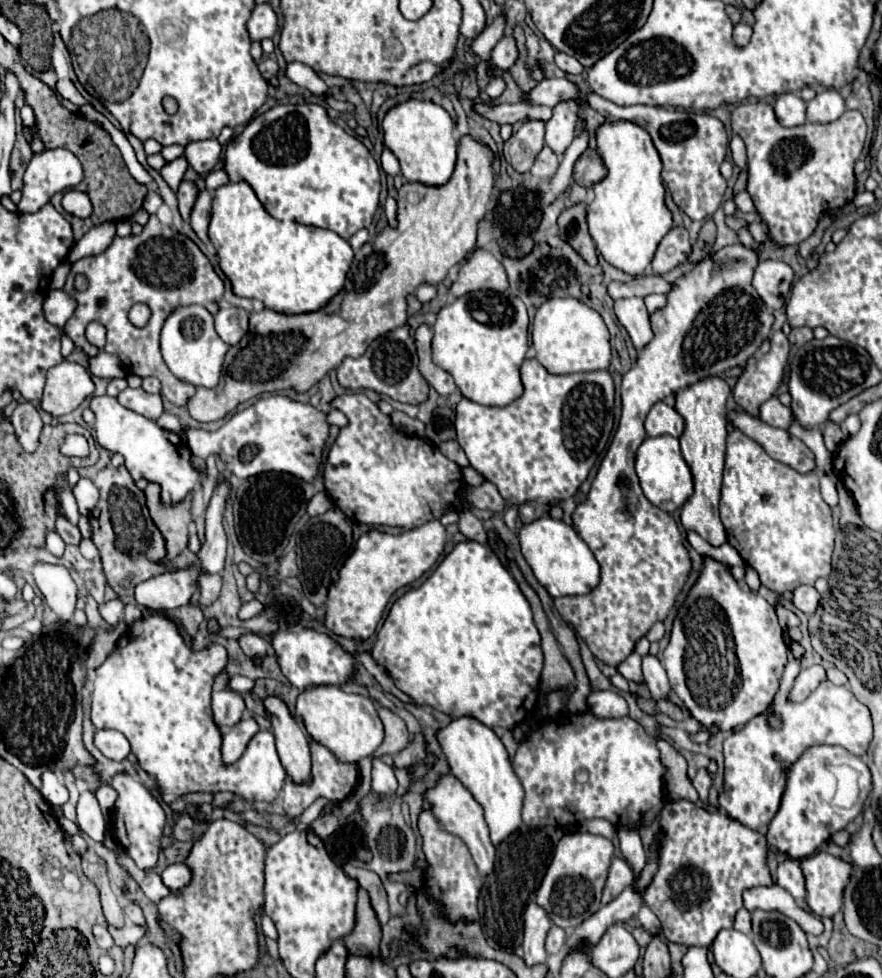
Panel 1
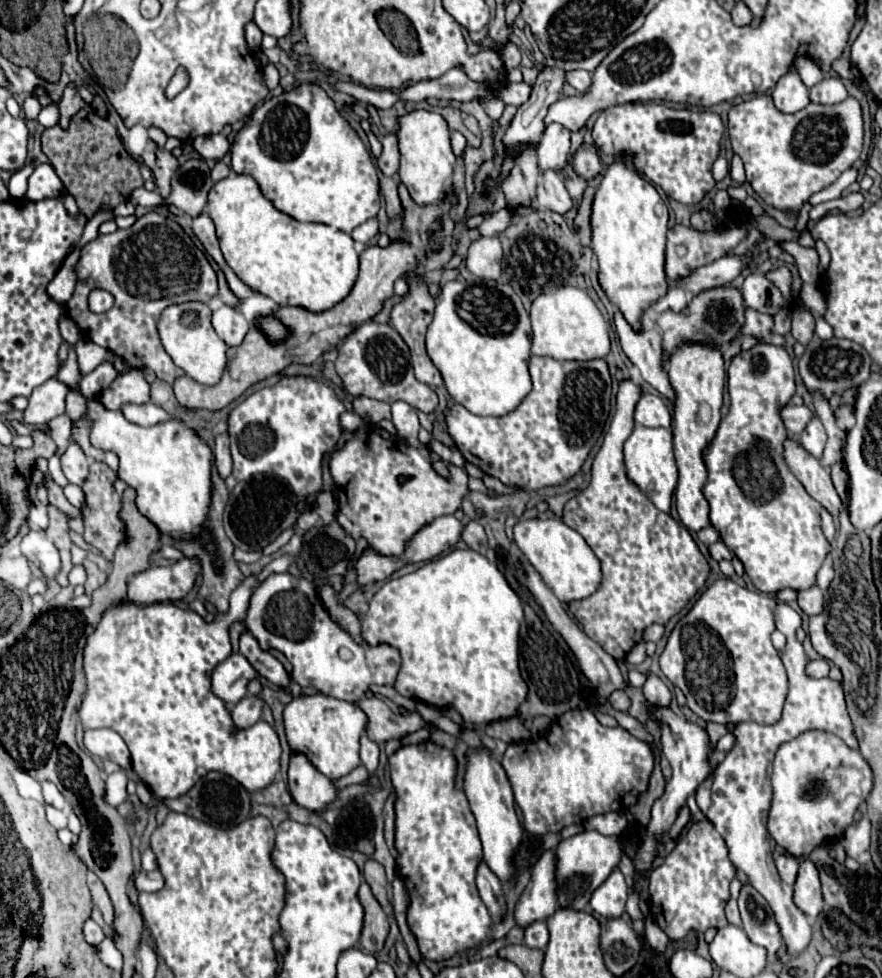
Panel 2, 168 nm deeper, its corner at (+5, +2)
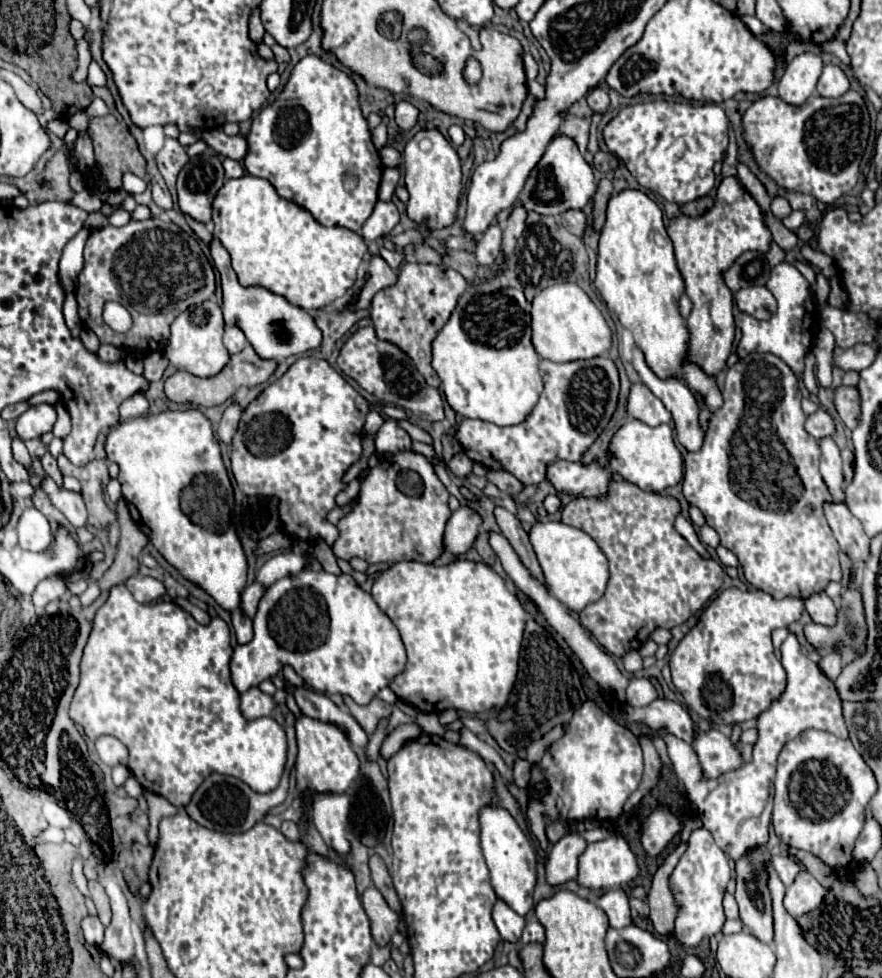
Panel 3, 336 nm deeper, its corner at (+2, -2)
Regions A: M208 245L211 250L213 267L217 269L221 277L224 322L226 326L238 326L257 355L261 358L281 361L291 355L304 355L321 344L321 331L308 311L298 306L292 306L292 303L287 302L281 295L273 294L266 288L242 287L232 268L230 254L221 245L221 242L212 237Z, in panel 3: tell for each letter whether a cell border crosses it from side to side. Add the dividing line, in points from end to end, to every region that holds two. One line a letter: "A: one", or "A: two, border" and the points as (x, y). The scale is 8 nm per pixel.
A: one

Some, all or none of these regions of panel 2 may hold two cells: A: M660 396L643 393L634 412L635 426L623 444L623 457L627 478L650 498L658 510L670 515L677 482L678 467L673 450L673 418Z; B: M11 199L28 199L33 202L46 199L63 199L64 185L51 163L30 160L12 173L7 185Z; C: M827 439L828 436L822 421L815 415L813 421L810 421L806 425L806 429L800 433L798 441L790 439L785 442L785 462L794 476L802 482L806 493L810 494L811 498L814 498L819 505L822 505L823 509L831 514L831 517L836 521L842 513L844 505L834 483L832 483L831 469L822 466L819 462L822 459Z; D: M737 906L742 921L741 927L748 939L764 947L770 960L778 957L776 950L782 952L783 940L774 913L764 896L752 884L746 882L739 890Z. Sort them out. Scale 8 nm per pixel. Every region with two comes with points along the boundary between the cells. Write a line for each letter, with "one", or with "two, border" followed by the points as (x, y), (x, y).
A: two, border (672, 420), (669, 422), (668, 427), (649, 427), (639, 423), (635, 424)
B: two, border (37, 163), (27, 178), (25, 198)
C: two, border (798, 441), (808, 452), (818, 461)
D: one

